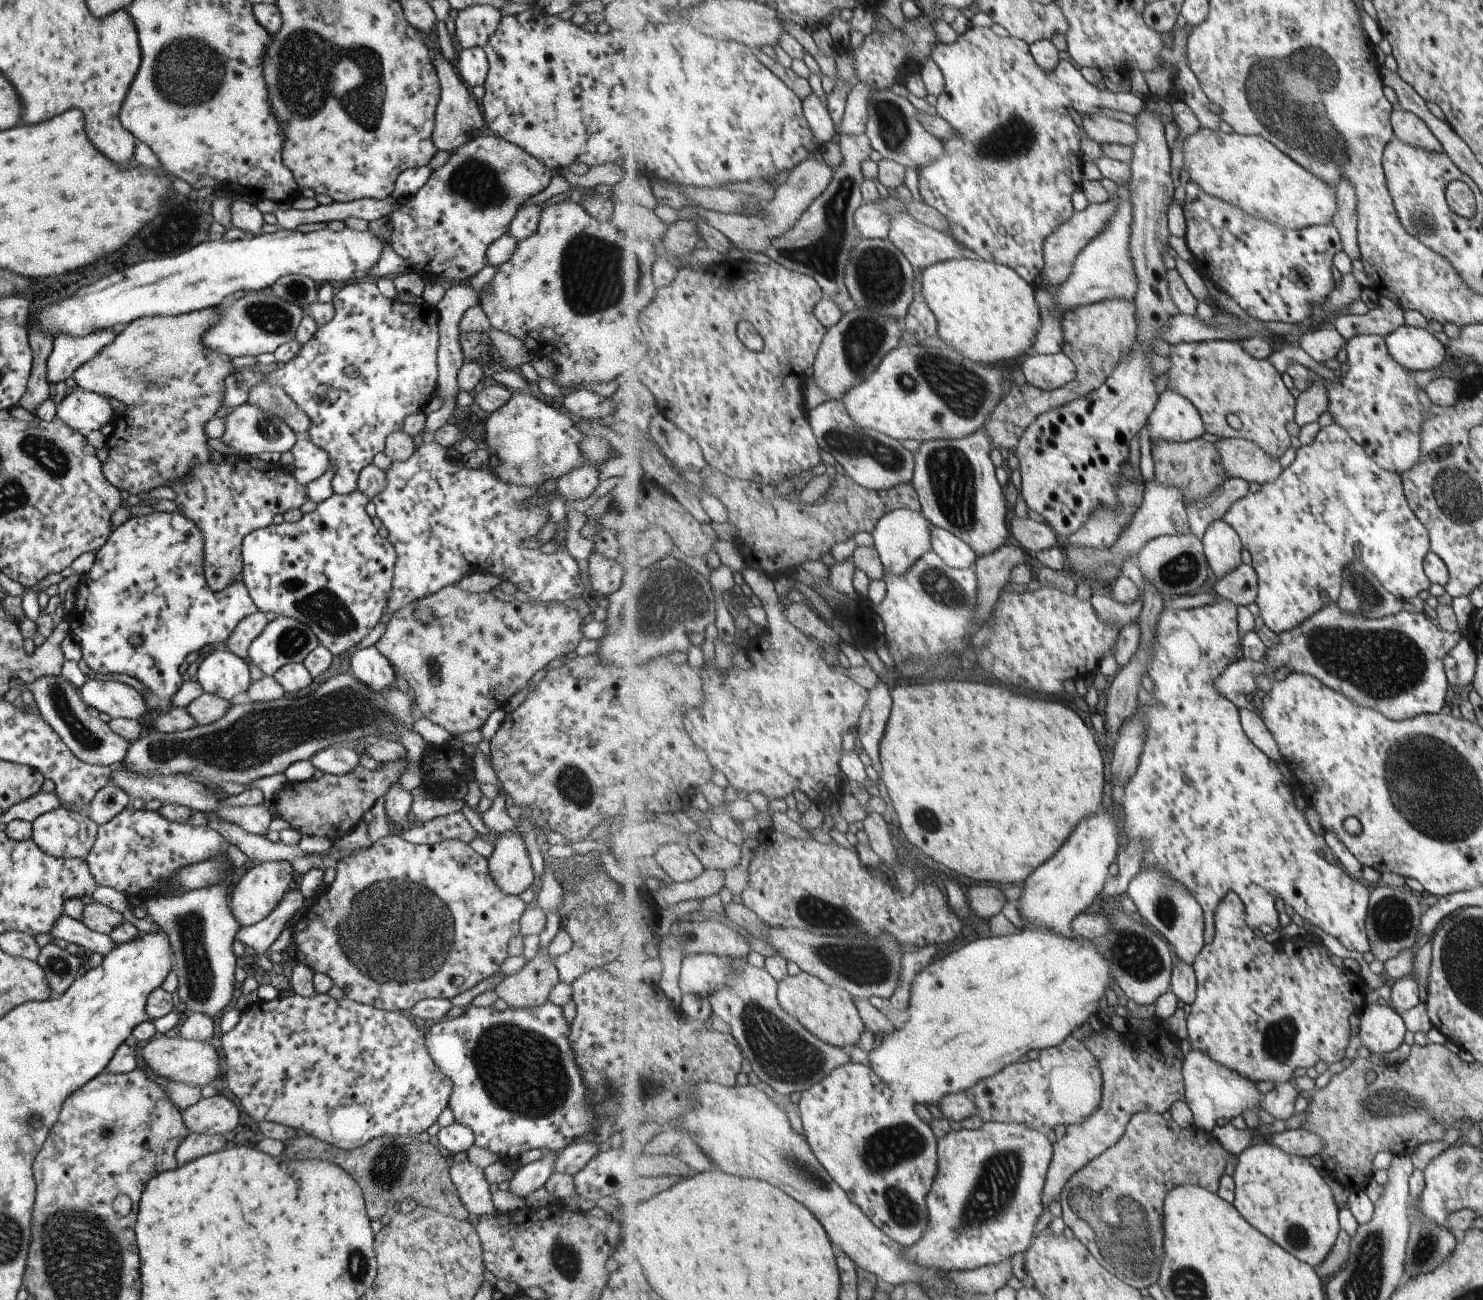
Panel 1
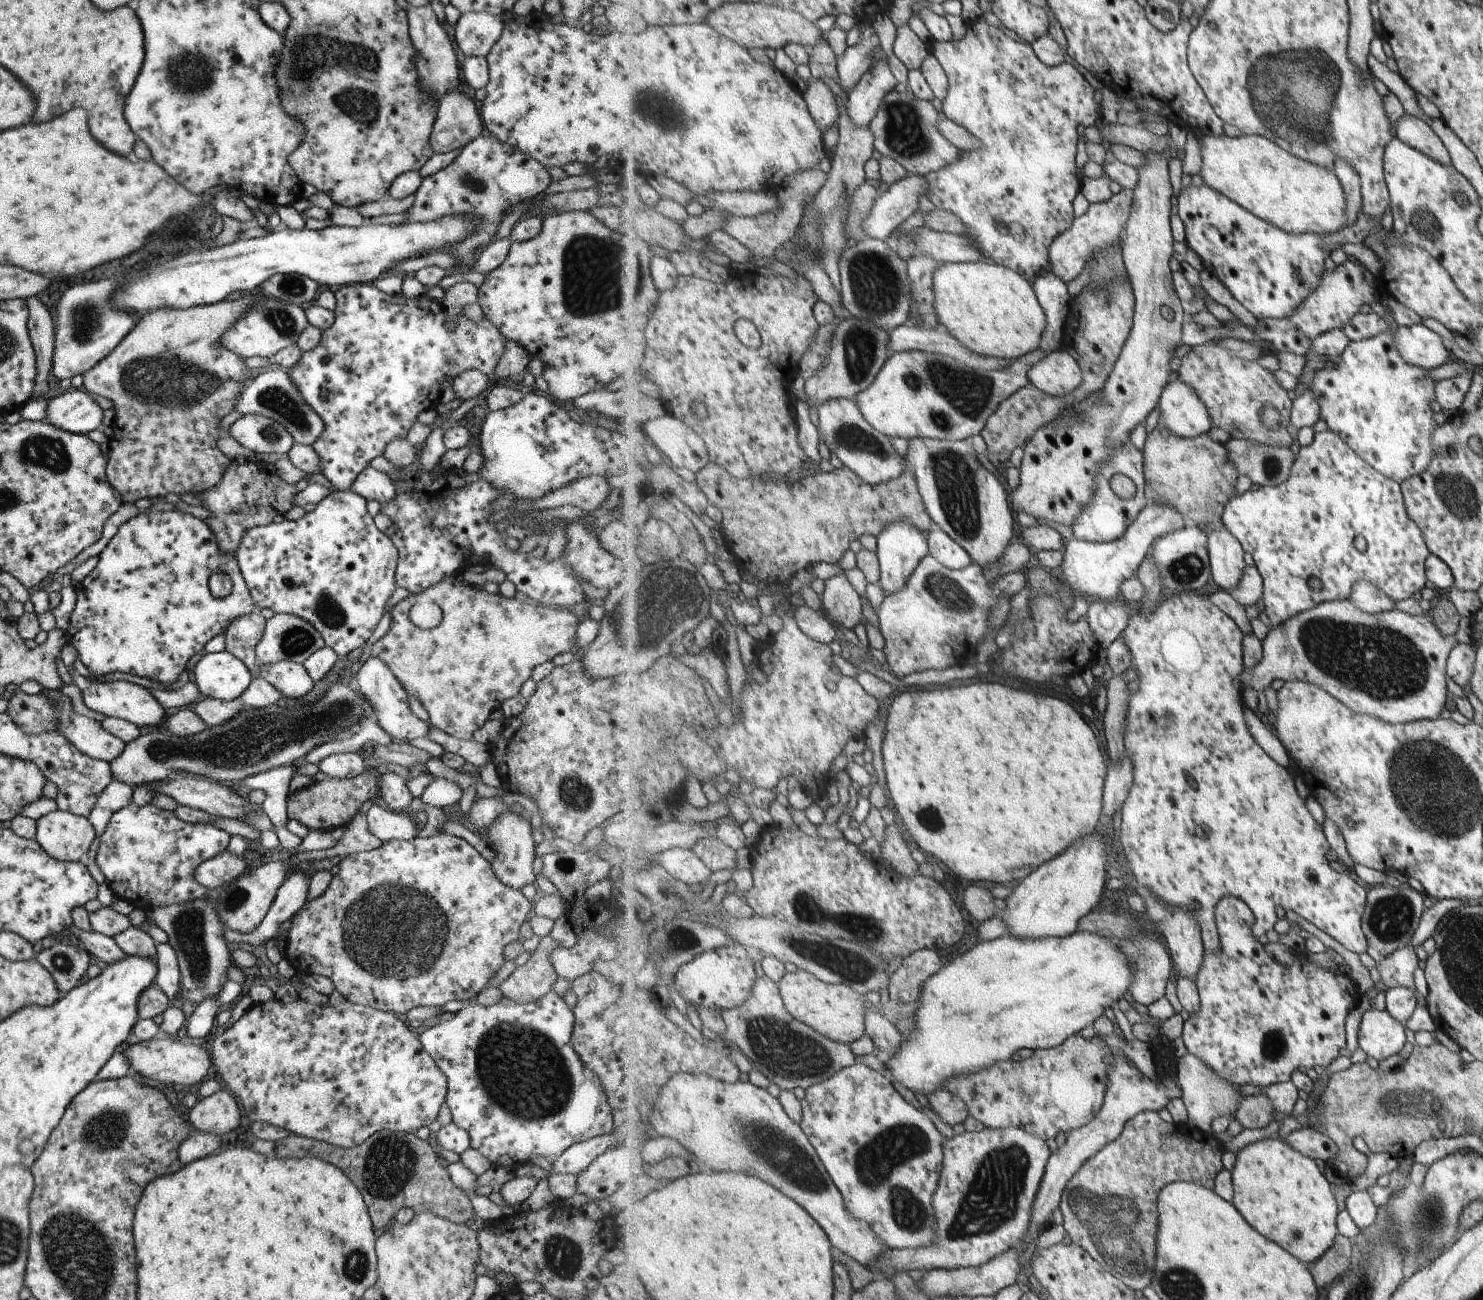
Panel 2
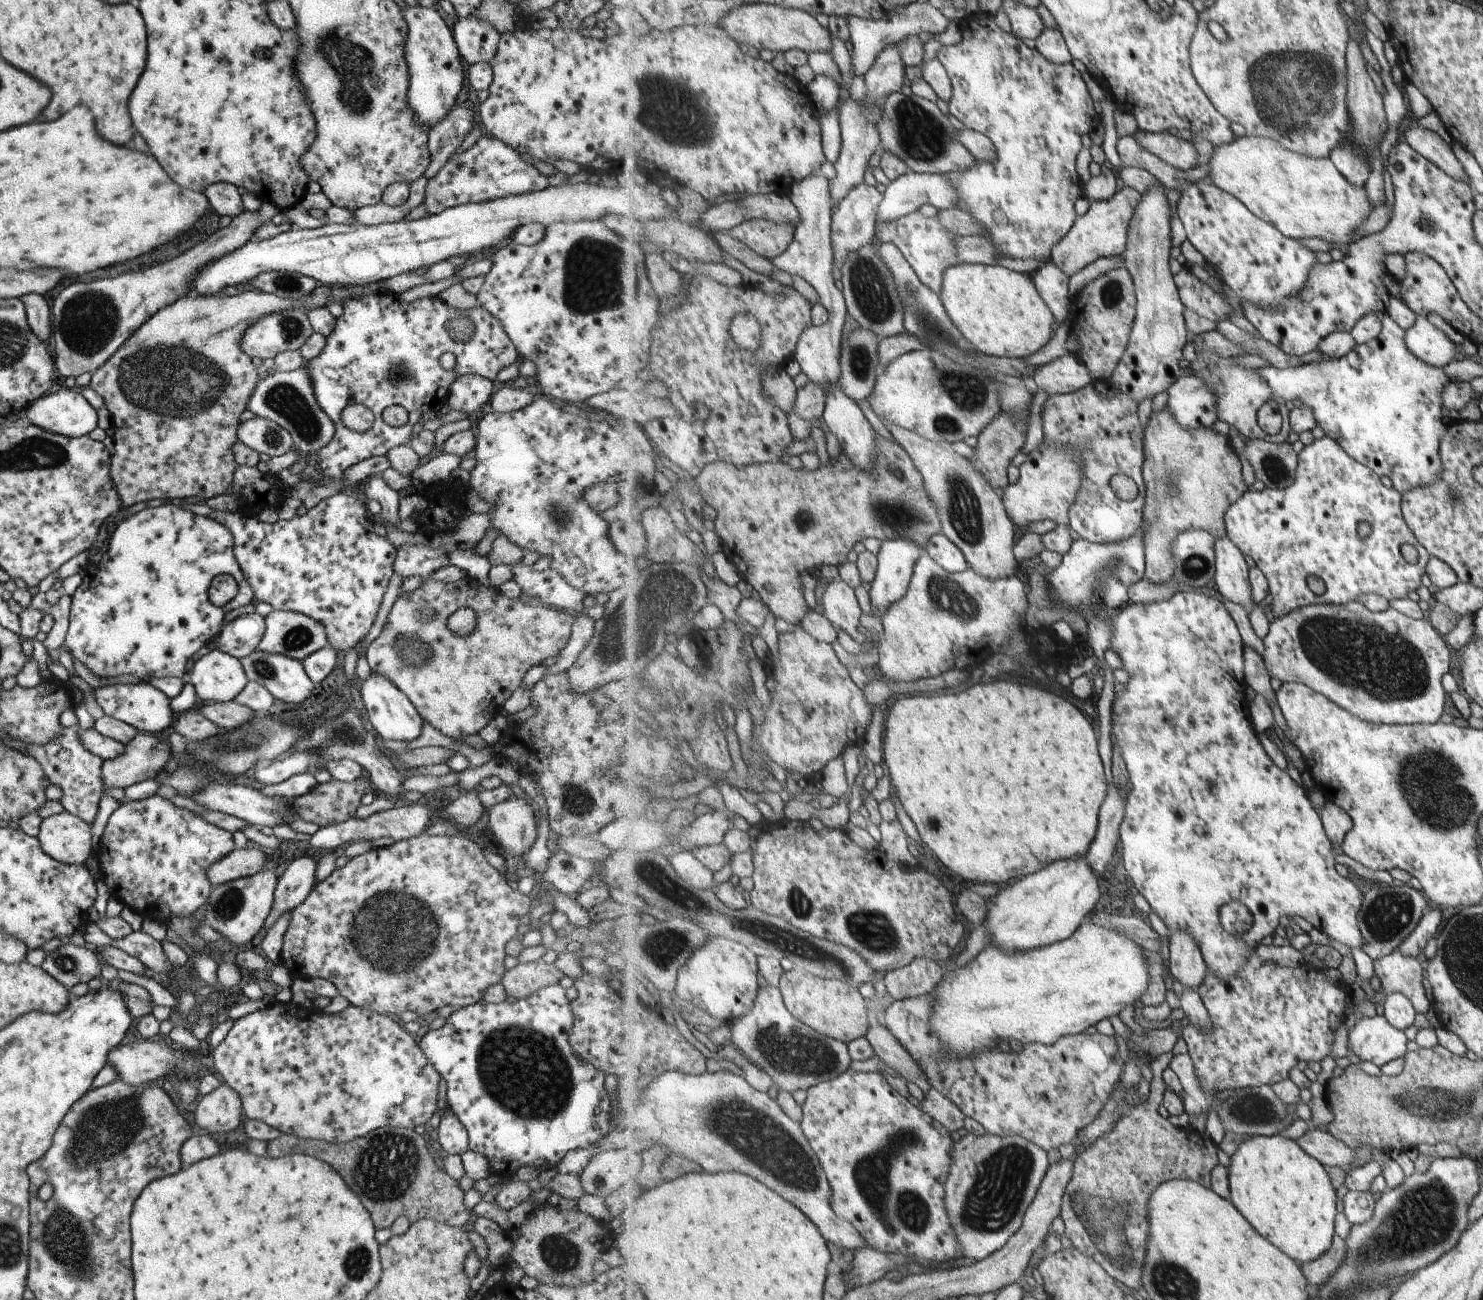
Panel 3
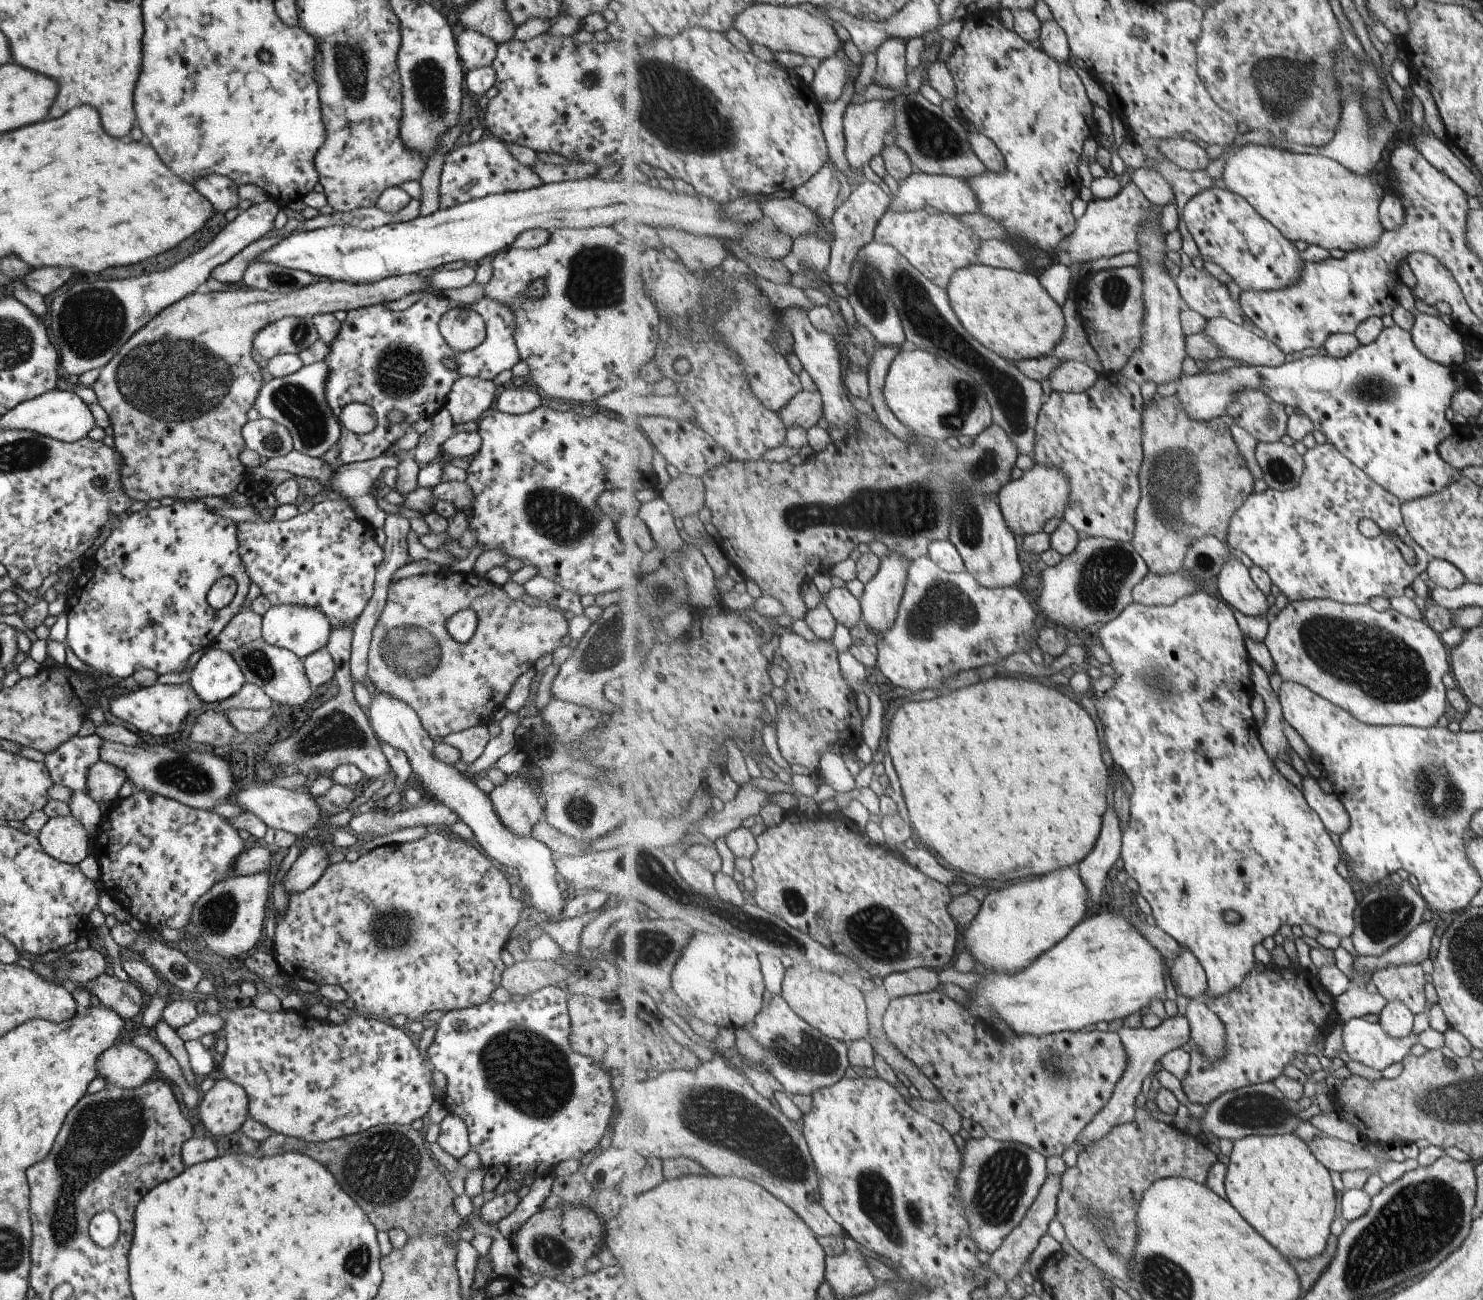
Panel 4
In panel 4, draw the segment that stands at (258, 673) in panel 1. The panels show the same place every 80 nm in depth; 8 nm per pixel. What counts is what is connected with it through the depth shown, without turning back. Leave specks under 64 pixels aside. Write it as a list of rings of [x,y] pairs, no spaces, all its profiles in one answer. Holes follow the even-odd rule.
[[[249,608],[241,609],[223,627],[217,635],[215,647],[231,654],[242,644],[261,636],[262,616],[255,614]]]

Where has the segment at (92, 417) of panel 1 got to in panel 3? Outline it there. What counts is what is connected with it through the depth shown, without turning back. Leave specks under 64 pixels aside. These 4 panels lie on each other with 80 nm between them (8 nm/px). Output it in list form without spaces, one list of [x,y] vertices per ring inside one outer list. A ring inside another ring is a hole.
[[[67,387],[36,398],[16,414],[17,421],[25,420],[27,424],[32,424],[41,430],[70,439],[88,435],[96,427],[95,409],[83,399],[81,393],[73,392]]]

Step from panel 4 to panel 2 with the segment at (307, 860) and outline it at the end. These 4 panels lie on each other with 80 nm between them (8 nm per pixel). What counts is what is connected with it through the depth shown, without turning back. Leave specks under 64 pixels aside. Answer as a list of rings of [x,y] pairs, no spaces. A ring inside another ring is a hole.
[[[298,867],[293,868],[287,878],[283,880],[281,888],[275,894],[275,900],[255,930],[241,934],[241,932],[224,928],[221,936],[226,943],[229,942],[233,945],[245,943],[256,947],[266,944],[269,939],[273,938],[280,925],[286,920],[290,920],[294,913],[303,907],[309,884],[308,874],[300,871]]]

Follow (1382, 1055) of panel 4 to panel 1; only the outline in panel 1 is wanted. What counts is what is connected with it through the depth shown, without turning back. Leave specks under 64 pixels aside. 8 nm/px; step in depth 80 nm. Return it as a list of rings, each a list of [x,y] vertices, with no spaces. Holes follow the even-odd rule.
[[[1371,1002],[1359,1018],[1360,1040],[1370,1053],[1389,1054],[1405,1042],[1405,1022],[1391,1006]]]

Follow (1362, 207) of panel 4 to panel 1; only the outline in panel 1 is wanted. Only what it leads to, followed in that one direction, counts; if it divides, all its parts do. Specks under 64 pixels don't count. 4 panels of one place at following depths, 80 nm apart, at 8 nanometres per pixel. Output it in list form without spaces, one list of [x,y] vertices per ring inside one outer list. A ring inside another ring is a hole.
[[[1202,126],[1195,134],[1182,134],[1179,148],[1183,154],[1183,168],[1188,180],[1199,186],[1202,193],[1219,198],[1232,206],[1241,208],[1247,214],[1263,218],[1291,229],[1302,230],[1317,224],[1332,224],[1337,213],[1337,190],[1325,180],[1311,174],[1293,158],[1284,154],[1279,147],[1261,138],[1261,136],[1245,136],[1238,133],[1225,134],[1221,130],[1211,130]]]

